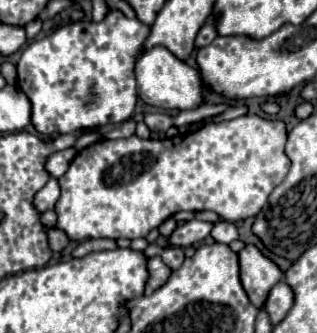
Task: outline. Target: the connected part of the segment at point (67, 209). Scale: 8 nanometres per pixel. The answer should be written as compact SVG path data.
M244 115L232 121L218 121L218 123L206 123L202 129L198 131L190 131L186 135L176 135L176 137L166 137L166 139L140 139L136 135L128 137L128 139L100 139L98 143L82 149L76 153L74 161L70 163L70 169L58 179L60 181L60 201L56 203L56 215L58 215L58 227L64 229L68 233L68 237L72 241L86 241L86 239L96 239L96 237L106 237L106 239L138 239L138 237L146 237L152 229L160 227L168 217L172 217L178 211L214 211L220 215L220 219L224 221L242 221L248 217L256 217L260 213L260 209L266 205L270 193L282 183L282 179L288 173L290 167L290 159L284 151L286 145L286 125L282 121L270 121L270 119L262 119L258 115Z

